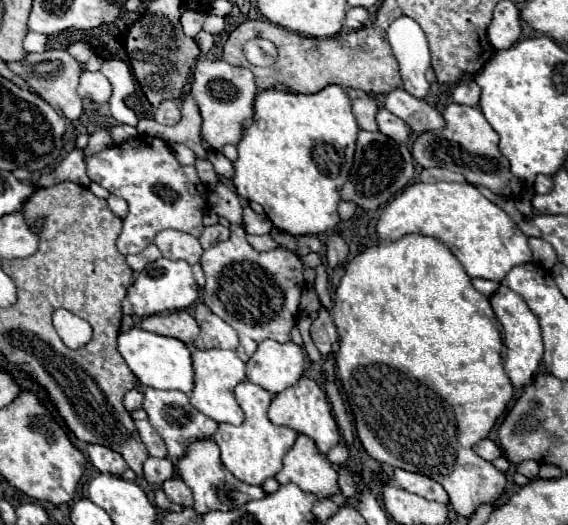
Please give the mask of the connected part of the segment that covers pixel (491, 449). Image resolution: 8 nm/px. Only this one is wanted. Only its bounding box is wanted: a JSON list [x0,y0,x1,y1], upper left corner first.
[474,439,502,461]

